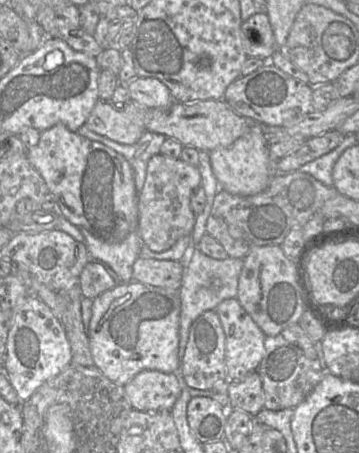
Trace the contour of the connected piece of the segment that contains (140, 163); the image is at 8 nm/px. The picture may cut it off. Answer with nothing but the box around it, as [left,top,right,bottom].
[77,126,167,191]

